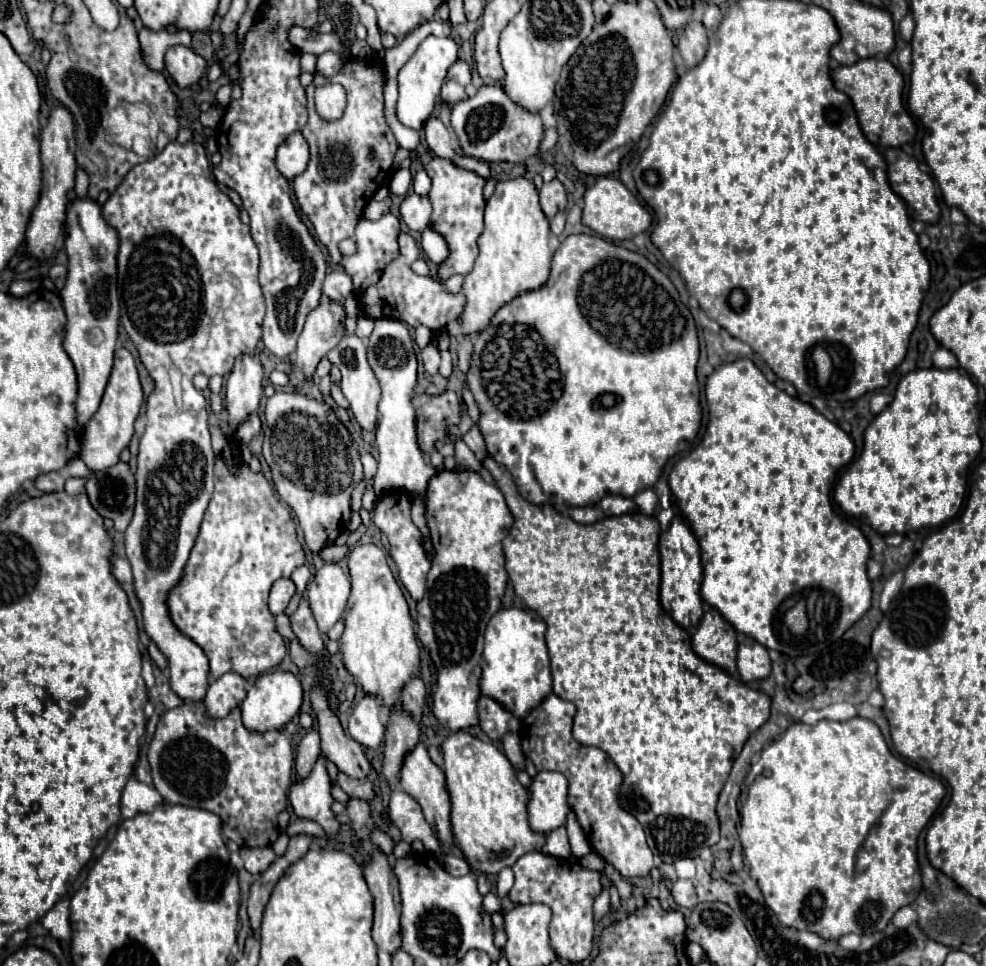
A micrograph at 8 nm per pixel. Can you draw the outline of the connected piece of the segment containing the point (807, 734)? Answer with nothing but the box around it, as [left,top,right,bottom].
[737,717,946,939]

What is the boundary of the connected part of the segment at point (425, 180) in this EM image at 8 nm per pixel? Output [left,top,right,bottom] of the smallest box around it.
[413,171,431,195]

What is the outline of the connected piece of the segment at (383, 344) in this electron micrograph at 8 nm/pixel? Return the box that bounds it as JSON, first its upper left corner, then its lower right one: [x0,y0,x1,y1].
[367,319,437,497]

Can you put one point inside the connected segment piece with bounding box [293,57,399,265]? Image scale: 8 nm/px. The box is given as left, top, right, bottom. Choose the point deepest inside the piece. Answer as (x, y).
(341, 179)

